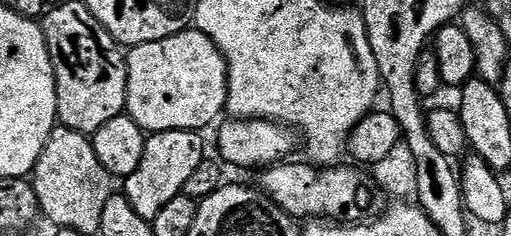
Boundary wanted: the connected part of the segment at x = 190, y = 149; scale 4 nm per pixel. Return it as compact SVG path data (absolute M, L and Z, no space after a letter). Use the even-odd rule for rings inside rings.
M172 130L149 134L143 148L143 160L139 160L139 168L131 172L129 178L124 179L123 193L126 200L147 220L159 216L159 211L175 196L183 193L187 179L190 178L195 168L206 157L205 142L202 135L195 130Z

